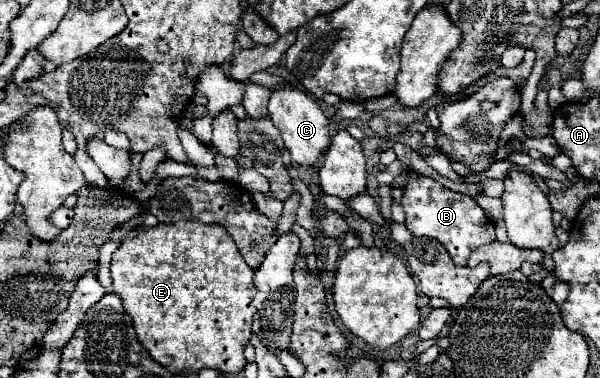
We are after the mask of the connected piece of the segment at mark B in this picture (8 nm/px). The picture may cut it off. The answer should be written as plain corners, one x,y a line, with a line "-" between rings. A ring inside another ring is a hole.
419,175
419,179
409,179
401,205
407,217
405,227
411,231
411,235
437,239
447,249
457,267
467,265
471,251
495,241
495,225
473,197
453,193
429,177

